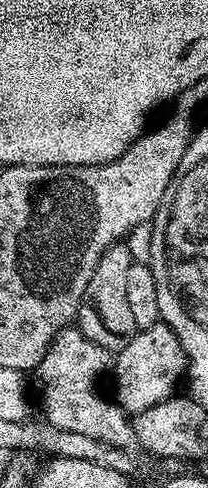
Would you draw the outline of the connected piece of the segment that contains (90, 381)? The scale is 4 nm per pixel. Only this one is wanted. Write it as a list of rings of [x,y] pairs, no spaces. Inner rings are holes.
[[[77,326],[63,327],[46,351],[46,356],[38,362],[38,391],[42,394],[42,411],[45,422],[56,425],[68,433],[84,433],[84,437],[97,439],[121,451],[133,452],[134,425],[117,402],[105,399],[98,392],[98,378],[112,367],[111,352],[100,345],[88,341]]]

